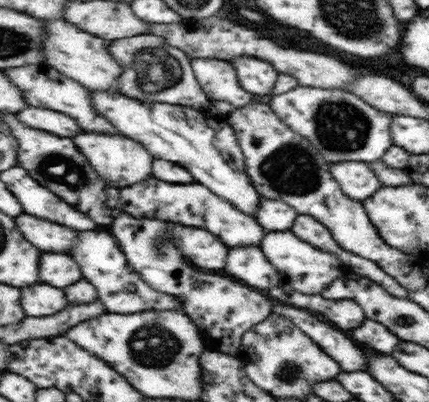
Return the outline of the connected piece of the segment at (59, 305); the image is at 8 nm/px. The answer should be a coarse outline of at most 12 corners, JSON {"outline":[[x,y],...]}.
{"outline":[[47,283],[24,289],[29,317],[55,316],[72,305]]}

